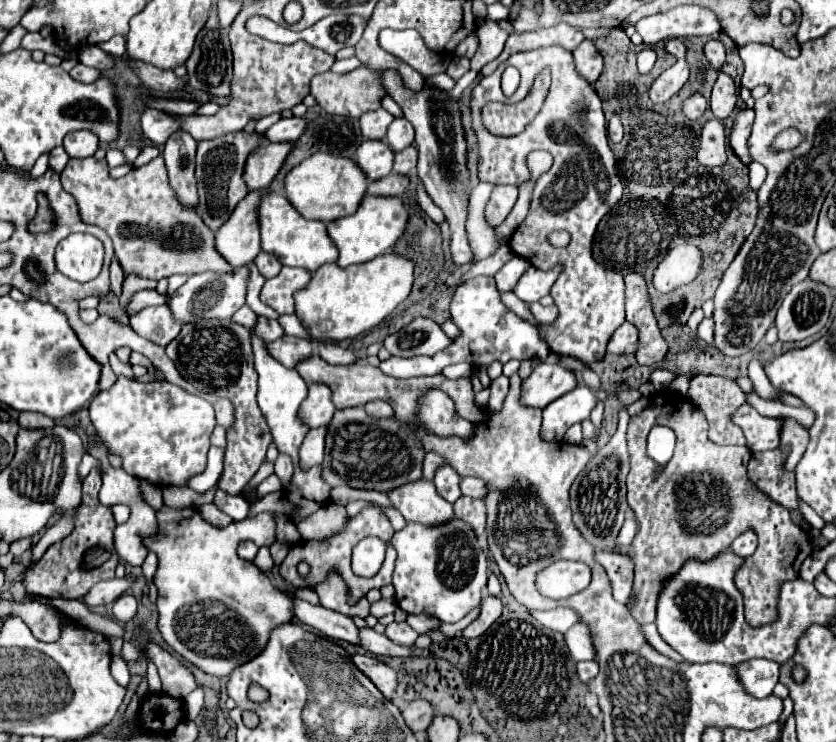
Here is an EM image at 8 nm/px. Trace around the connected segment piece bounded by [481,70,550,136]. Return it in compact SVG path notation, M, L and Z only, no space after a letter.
M544 70L536 76L532 90L522 102L513 105L488 102L481 109L484 128L494 136L516 136L540 112L542 102L548 94L548 86L550 74L548 70Z

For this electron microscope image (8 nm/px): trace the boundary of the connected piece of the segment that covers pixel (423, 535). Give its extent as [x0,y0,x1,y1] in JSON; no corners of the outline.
[392,518,488,624]

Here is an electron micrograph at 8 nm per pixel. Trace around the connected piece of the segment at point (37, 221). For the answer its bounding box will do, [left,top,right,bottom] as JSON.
[30,194,54,232]

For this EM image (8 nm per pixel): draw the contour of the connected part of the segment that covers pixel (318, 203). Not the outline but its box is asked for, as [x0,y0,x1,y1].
[284,154,366,222]

